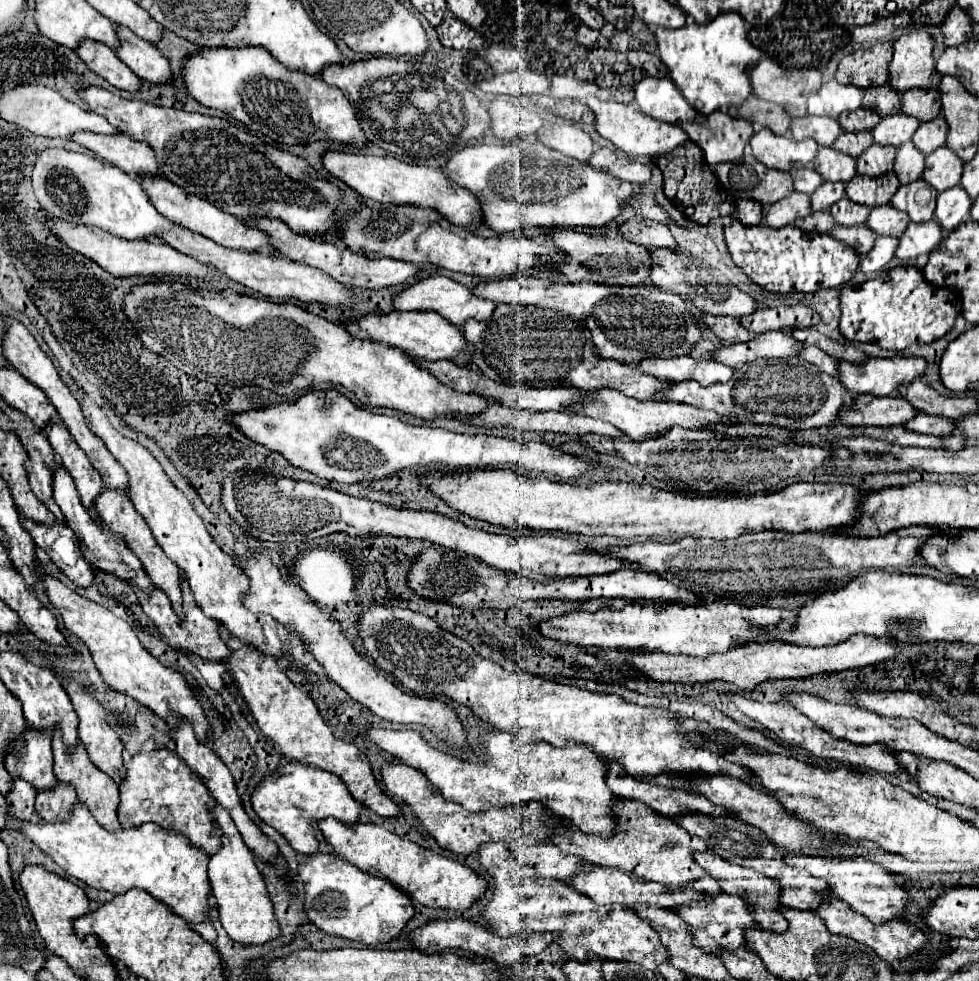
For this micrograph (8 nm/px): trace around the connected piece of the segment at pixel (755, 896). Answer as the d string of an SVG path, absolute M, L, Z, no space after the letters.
M758 878L758 880L722 880L722 890L726 894L736 894L756 906L756 922L762 928L772 932L786 932L788 920L778 912L782 908L780 902L780 884L774 880Z

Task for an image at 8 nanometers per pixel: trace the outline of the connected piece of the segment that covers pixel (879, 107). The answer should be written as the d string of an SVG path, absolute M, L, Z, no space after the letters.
M888 84L886 86L876 86L876 88L868 88L864 92L864 108L868 110L876 110L878 116L890 116L900 112L900 94L896 90L892 90Z

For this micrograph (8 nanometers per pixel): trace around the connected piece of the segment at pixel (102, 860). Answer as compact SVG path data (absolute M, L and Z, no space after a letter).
M82 804L74 806L70 822L20 822L18 832L30 838L44 854L52 856L54 862L72 878L84 882L90 888L108 890L112 894L124 894L130 888L142 888L150 896L168 904L190 924L208 920L212 886L206 868L210 856L192 846L184 834L168 832L152 824L132 830L108 832Z

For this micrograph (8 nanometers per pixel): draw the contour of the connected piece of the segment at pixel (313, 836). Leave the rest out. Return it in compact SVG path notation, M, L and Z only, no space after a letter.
M290 762L290 772L264 778L252 794L252 806L256 814L268 826L278 830L298 854L306 856L334 852L318 828L320 820L336 818L346 826L354 826L360 820L362 812L362 804L352 798L346 784L338 776L298 762Z

